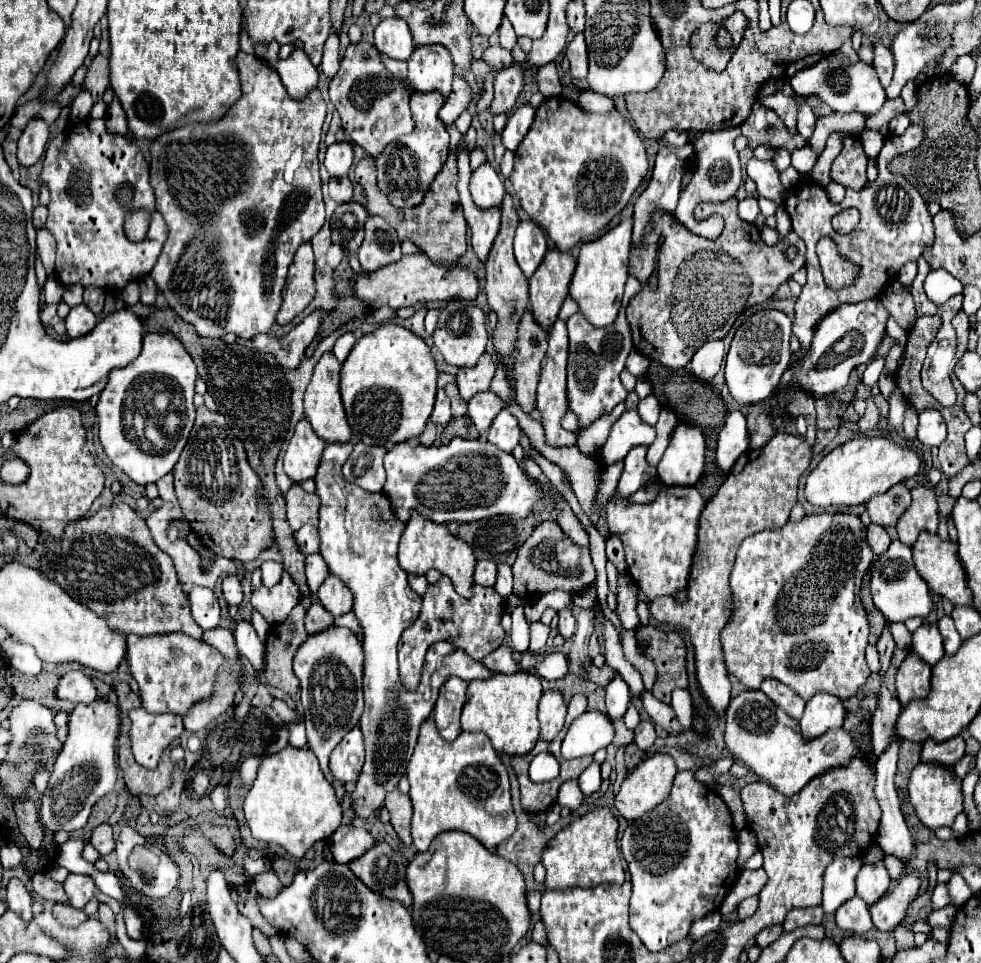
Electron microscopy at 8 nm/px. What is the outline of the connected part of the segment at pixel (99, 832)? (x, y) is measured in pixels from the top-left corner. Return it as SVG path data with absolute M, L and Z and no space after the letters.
M101 823L99 827L93 829L93 835L91 835L91 845L101 853L101 857L109 855L113 849L115 849L115 843L113 843L113 833L111 833L111 827L107 823Z

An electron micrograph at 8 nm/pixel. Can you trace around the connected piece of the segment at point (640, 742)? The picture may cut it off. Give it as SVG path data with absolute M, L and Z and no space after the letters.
M641 721L639 727L635 729L635 745L643 751L647 751L653 743L655 743L655 729L653 729L653 723L649 721Z

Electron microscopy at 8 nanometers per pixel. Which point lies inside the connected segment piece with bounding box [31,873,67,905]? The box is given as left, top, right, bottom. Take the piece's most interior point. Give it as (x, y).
(44, 886)

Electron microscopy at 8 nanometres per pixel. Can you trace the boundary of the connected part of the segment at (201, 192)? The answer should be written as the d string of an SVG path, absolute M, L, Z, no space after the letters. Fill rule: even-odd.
M239 51L235 57L235 63L237 63L239 79L241 79L241 97L227 111L227 115L223 115L219 121L213 121L213 123L193 123L191 127L185 125L185 127L167 131L151 141L151 185L155 191L155 199L157 199L157 211L163 215L163 219L169 227L169 237L163 245L157 265L153 267L153 271L149 275L153 277L159 291L165 295L169 307L175 313L179 313L179 317L183 317L183 321L193 325L201 337L223 337L227 333L235 333L237 337L251 339L257 333L267 333L271 329L271 325L275 323L275 315L281 305L281 291L283 291L283 285L287 279L287 269L293 261L293 255L301 243L311 241L311 237L321 229L321 225L325 221L325 205L323 205L323 197L321 197L321 179L319 179L319 161L317 161L321 127L325 121L325 103L323 103L323 97L319 91L313 91L305 101L299 101L299 103L293 101L287 95L279 73L269 63L259 59L257 55L249 55L249 53ZM193 239L199 239L201 241L199 247L205 249L207 253L183 253L191 245Z

